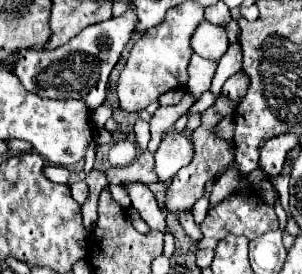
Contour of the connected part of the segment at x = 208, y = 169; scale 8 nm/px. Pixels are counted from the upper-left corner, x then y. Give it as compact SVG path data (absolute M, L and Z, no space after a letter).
M217 100L211 108L207 108L205 112L201 112L201 126L199 126L199 128L193 132L193 136L191 136L193 146L195 146L195 156L193 156L193 160L191 160L189 166L181 168L181 170L175 174L175 178L173 178L171 186L169 186L169 194L167 194L167 200L165 200L165 206L167 206L169 212L175 212L175 214L177 214L177 212L181 212L181 210L193 206L193 204L205 194L207 182L217 180L223 172L227 172L227 170L231 168L231 164L233 164L233 146L231 146L231 142L227 142L227 140L215 136L215 126L217 126L217 122L219 122L223 116L231 114L229 110L231 110L231 108L229 108L225 102Z

